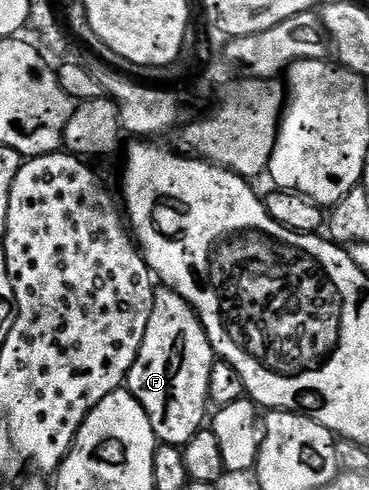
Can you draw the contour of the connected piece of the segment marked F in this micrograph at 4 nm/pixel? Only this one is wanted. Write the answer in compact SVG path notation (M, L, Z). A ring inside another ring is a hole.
M156 287L153 314L149 314L149 326L145 326L145 338L125 388L149 414L159 444L188 444L204 427L209 409L209 374L216 359L198 312L173 289Z

